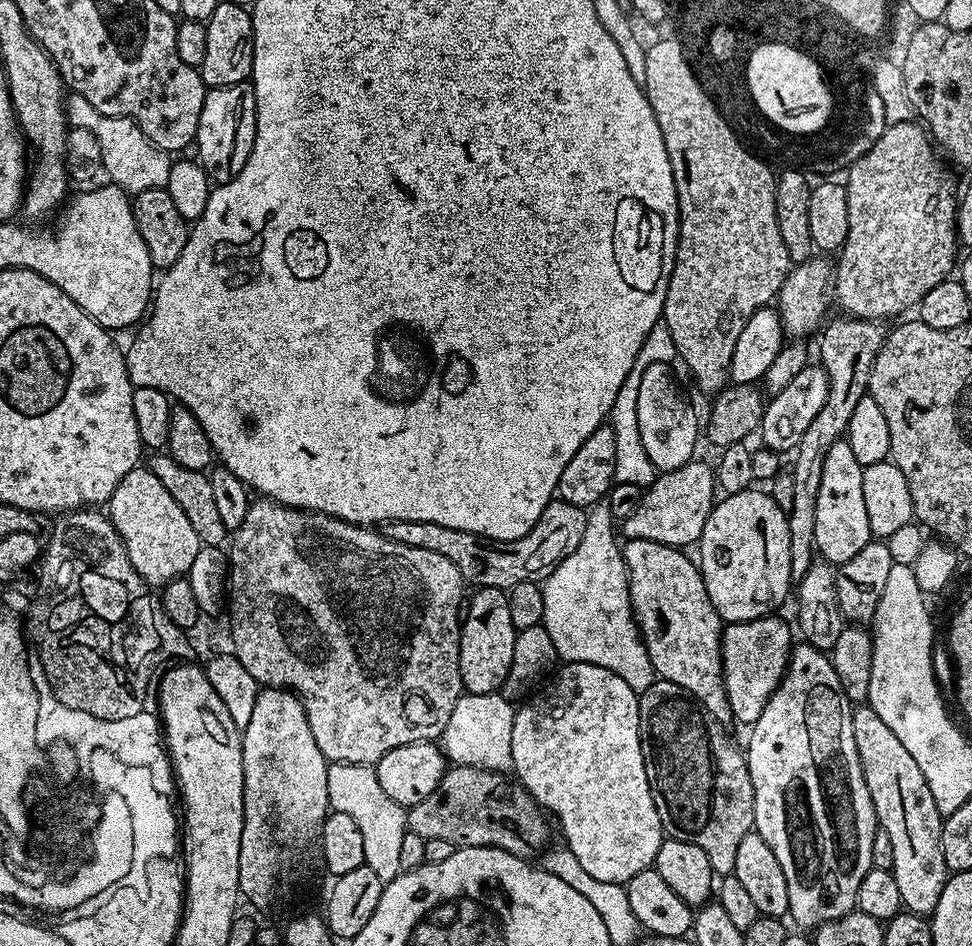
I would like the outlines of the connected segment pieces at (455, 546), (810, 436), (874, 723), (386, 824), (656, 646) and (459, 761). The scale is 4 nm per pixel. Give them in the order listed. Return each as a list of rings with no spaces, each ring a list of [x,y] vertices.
[[[553,498],[542,510],[538,522],[517,540],[488,540],[484,536],[475,536],[466,530],[454,530],[450,526],[438,526],[438,522],[418,522],[417,520],[393,520],[382,528],[382,535],[388,540],[398,542],[402,546],[414,546],[418,550],[430,550],[433,554],[442,554],[449,562],[458,566],[458,574],[469,585],[476,588],[502,588],[509,590],[520,582],[543,582],[548,579],[550,573],[574,550],[578,550],[578,542],[582,542],[582,534],[586,534],[586,522],[589,513],[583,508],[574,506],[570,502],[559,498]]]
[[[829,319],[819,333],[821,336],[818,364],[828,379],[826,403],[822,405],[822,410],[818,410],[814,422],[810,422],[806,434],[802,434],[790,460],[794,478],[794,502],[786,511],[786,515],[790,530],[790,570],[792,579],[796,582],[804,577],[806,570],[810,570],[814,562],[814,514],[818,510],[818,485],[822,482],[822,462],[826,462],[826,450],[834,446],[834,442],[845,439],[854,409],[858,407],[858,402],[862,402],[862,398],[868,395],[870,370],[886,335],[885,325],[875,320],[839,319]]]
[[[864,704],[853,709],[851,726],[854,731],[854,742],[857,747],[859,764],[862,766],[863,776],[866,778],[867,789],[870,791],[871,801],[874,802],[874,808],[876,812],[876,819],[881,831],[884,831],[890,836],[891,844],[891,856],[892,856],[892,866],[890,871],[895,876],[895,882],[902,897],[902,906],[912,914],[916,914],[921,917],[929,917],[933,910],[938,906],[938,899],[942,896],[942,890],[945,889],[945,882],[947,882],[950,875],[947,864],[945,863],[945,854],[941,846],[941,832],[942,823],[944,817],[938,810],[937,803],[934,802],[934,796],[930,792],[930,788],[926,785],[926,780],[922,775],[922,770],[918,767],[918,762],[915,762],[914,758],[911,757],[906,751],[906,746],[902,745],[902,742],[898,741],[898,738],[894,736],[894,732],[886,726],[886,722],[883,722],[878,714],[875,714],[872,708]]]
[[[334,764],[328,766],[328,803],[331,811],[350,814],[354,822],[358,822],[358,830],[362,830],[362,850],[364,851],[364,863],[378,878],[385,882],[400,875],[400,863],[398,853],[402,851],[402,838],[406,831],[406,808],[405,805],[394,802],[382,785],[378,783],[378,774],[375,767],[370,764]]]
[[[628,540],[622,548],[628,568],[632,615],[648,651],[653,673],[682,686],[720,725],[732,720],[720,657],[722,621],[706,594],[697,561],[679,548],[649,540]]]
[[[499,691],[486,694],[464,692],[450,713],[450,722],[442,737],[442,751],[457,765],[481,768],[491,772],[512,772],[512,739],[514,738],[514,704]]]

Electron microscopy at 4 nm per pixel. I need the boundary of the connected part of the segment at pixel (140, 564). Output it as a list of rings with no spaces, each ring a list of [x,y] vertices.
[[[137,466],[134,470],[130,470],[130,474],[126,474],[126,478],[122,478],[122,482],[118,482],[114,494],[108,499],[106,516],[116,527],[134,570],[144,579],[145,583],[153,589],[160,590],[171,580],[187,577],[194,558],[200,550],[200,539],[198,534],[194,534],[194,526],[190,526],[190,518],[182,514],[182,506],[178,506],[178,502],[174,502],[174,497],[170,495],[170,490],[166,490],[162,482],[158,482],[151,467]]]

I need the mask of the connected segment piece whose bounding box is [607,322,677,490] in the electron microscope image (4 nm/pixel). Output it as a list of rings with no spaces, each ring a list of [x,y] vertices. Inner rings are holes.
[[[662,322],[655,324],[646,334],[646,342],[642,342],[642,350],[638,350],[638,358],[634,358],[634,366],[622,382],[622,390],[618,390],[618,398],[614,398],[614,406],[610,410],[607,423],[614,434],[614,481],[617,484],[629,484],[647,490],[657,478],[658,471],[642,446],[641,431],[638,430],[638,388],[641,385],[642,374],[654,363],[671,365],[677,359],[674,338],[670,330]]]

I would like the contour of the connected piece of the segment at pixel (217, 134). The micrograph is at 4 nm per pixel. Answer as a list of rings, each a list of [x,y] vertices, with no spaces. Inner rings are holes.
[[[251,83],[208,88],[202,102],[202,118],[194,141],[198,163],[213,185],[230,182],[246,166],[256,137],[256,95]]]

